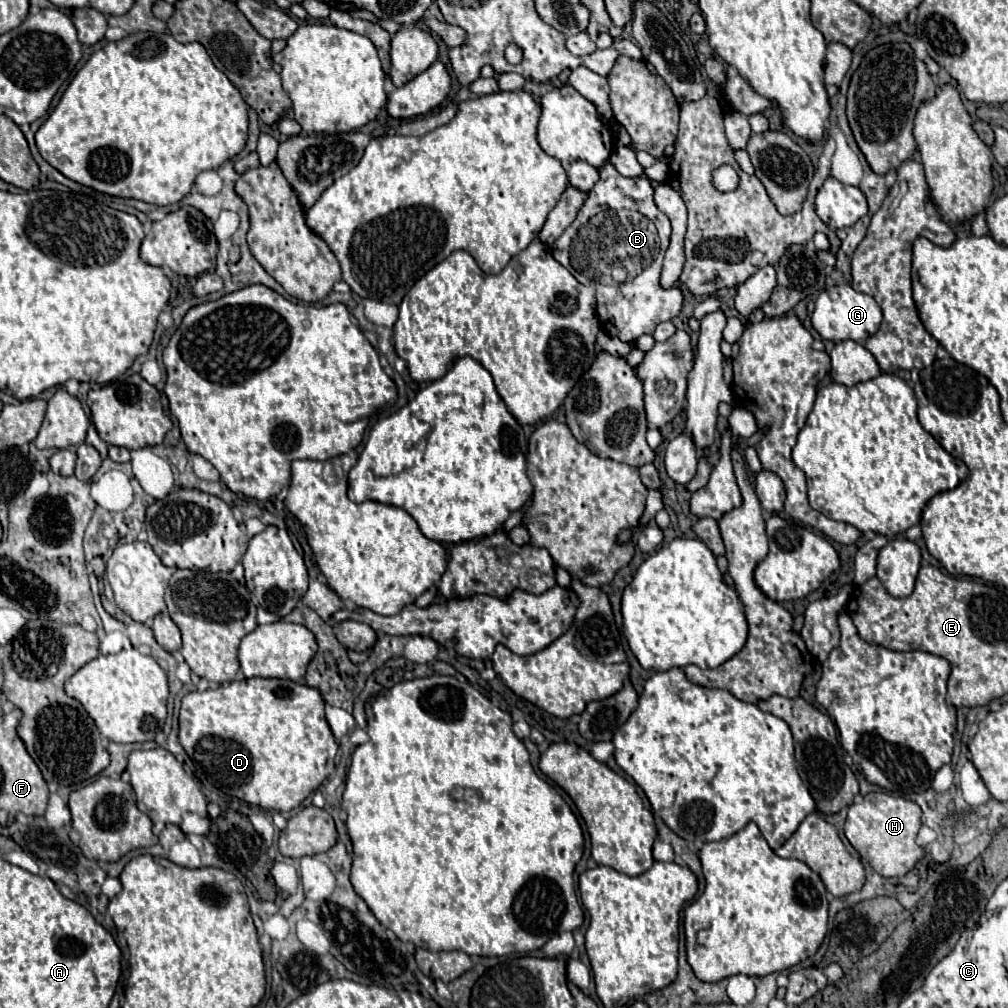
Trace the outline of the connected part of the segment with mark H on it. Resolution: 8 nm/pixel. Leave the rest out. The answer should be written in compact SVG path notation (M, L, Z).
M891 791L868 793L860 803L848 807L844 835L860 857L882 877L904 877L924 855L916 845L916 833L922 825L922 809L902 795Z

